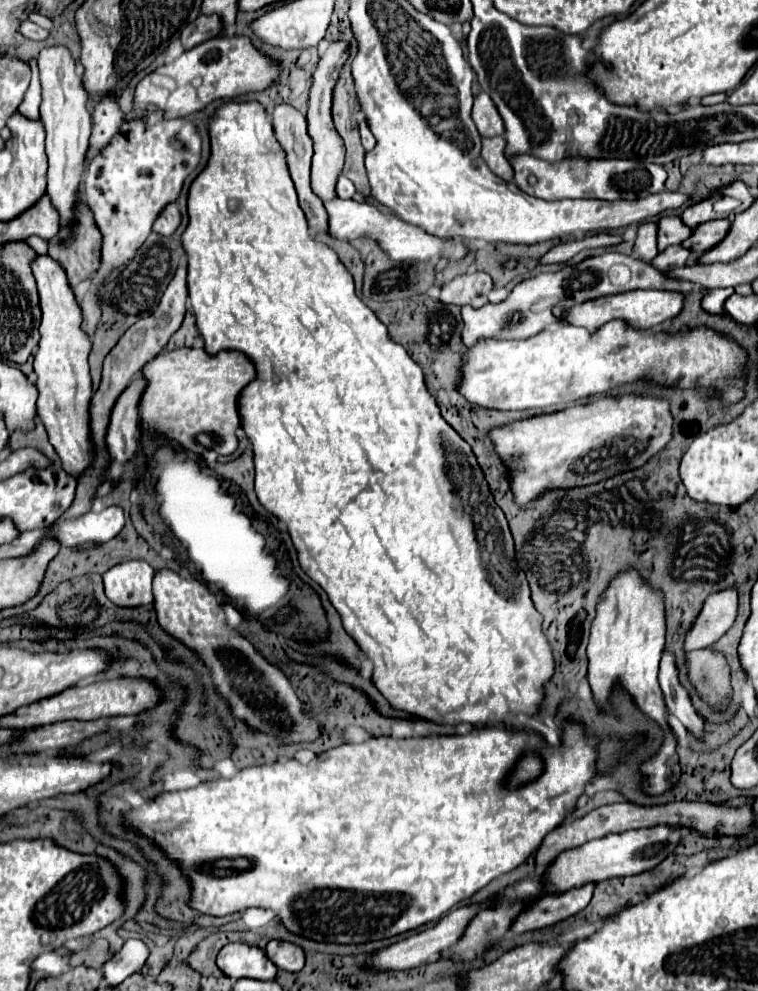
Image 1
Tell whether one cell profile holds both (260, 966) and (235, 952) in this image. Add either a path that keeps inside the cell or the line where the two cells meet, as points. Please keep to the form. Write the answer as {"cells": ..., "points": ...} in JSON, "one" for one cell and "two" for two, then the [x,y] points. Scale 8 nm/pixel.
{"cells":"one","points":[[249,958]]}

